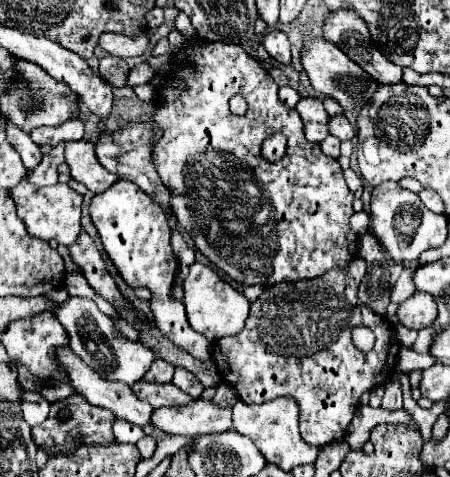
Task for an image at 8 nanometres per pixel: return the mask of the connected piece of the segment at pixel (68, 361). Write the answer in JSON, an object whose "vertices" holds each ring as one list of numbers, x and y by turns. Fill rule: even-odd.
{"vertices":[[62,348,58,352,60,356,60,362,64,362,64,368,68,368,70,376,72,376,72,386,76,388,76,392,80,392,90,404,96,404,96,406,104,406,104,408,110,408,118,418,122,420,128,420,136,426,146,426,150,424,150,418,152,418,152,412,154,408,148,404,148,402,142,402,138,400,134,394,132,394,132,388,126,386,126,384,112,384,108,380,102,380,100,376,96,376,96,372,92,372,92,368,88,368,70,348]]}

